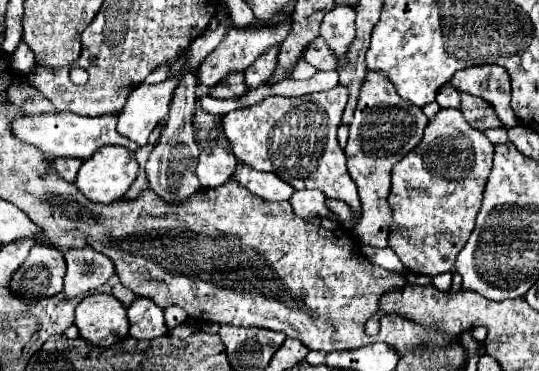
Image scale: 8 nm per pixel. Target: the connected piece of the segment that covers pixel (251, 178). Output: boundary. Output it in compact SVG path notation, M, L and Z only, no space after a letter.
M237 159L235 173L231 177L233 177L233 181L239 181L239 185L243 185L253 195L257 195L265 201L287 201L295 191L283 179L275 177L275 173L263 173L263 171L251 169L251 167L243 165L239 159Z

